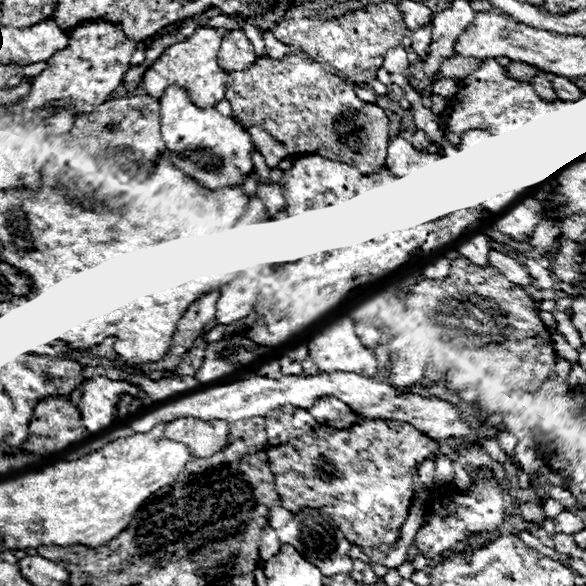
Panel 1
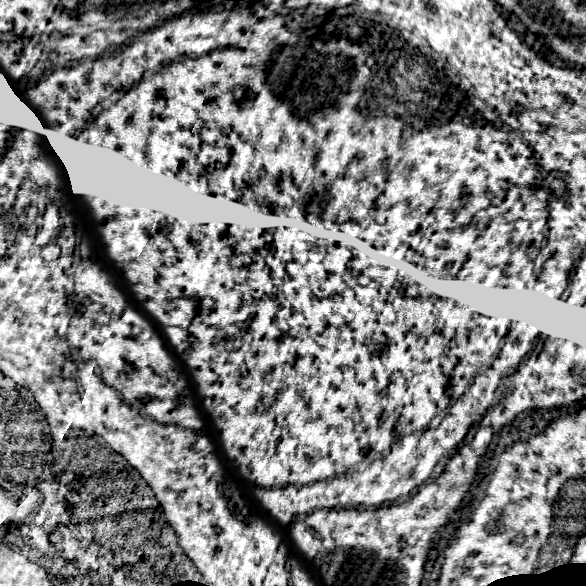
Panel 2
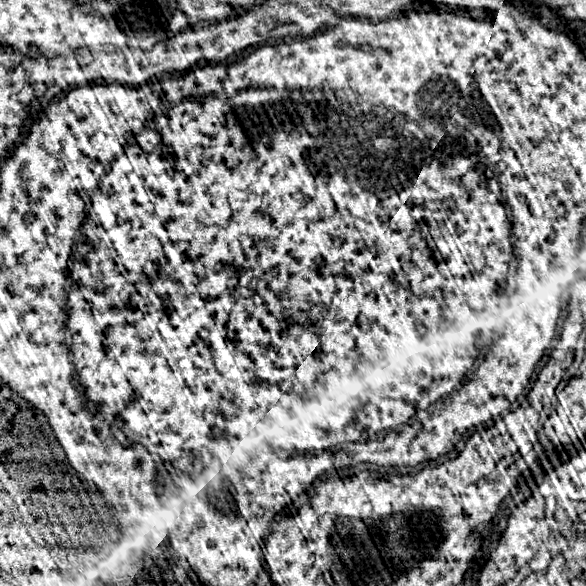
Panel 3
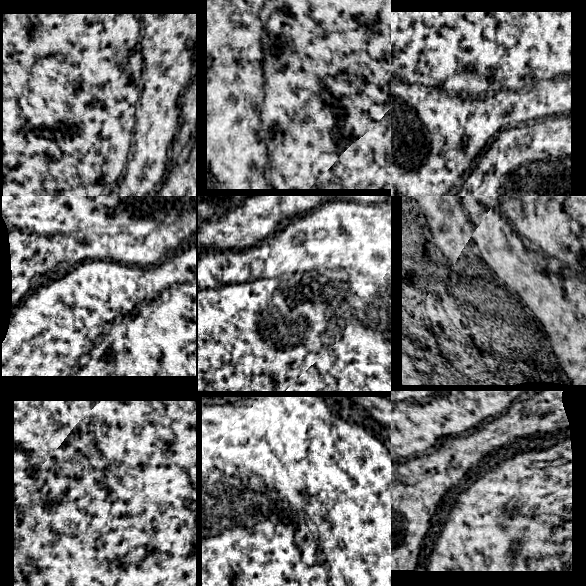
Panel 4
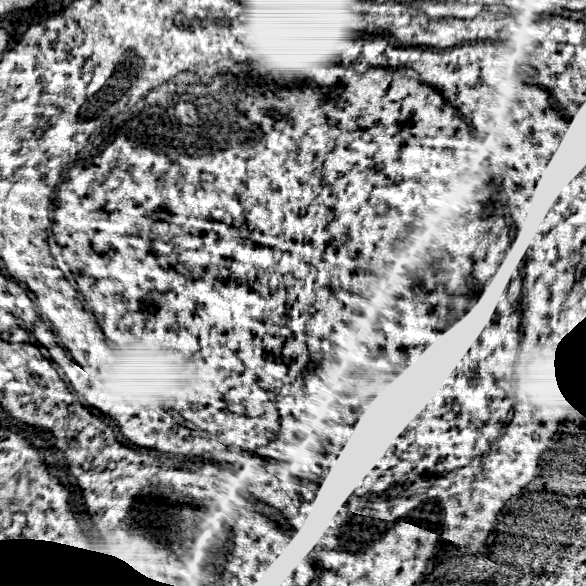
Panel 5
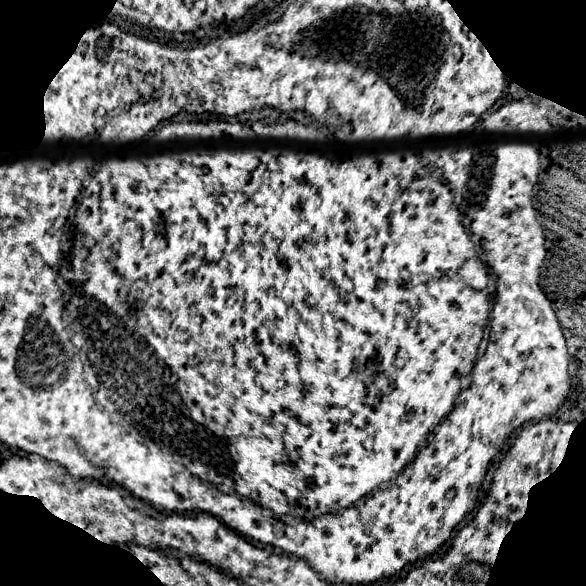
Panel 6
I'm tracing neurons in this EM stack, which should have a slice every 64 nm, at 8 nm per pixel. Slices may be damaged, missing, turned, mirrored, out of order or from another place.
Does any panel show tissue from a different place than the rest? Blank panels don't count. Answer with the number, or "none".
1

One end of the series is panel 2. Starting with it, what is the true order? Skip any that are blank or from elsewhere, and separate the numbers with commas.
2, 4, 5, 3, 6

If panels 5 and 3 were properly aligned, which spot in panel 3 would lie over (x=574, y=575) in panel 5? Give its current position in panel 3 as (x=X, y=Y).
(x=35, y=563)

